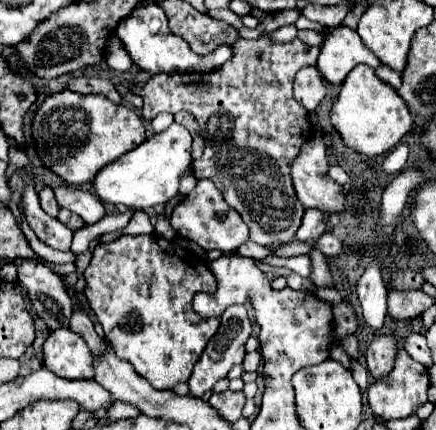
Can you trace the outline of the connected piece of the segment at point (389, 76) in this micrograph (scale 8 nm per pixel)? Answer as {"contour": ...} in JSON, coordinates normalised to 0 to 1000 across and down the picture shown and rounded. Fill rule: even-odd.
{"contour":[[[869,153],[865,163],[860,163],[860,172],[878,186],[878,191],[888,191],[888,195],[897,195],[901,205],[915,205],[920,200],[920,172],[911,172],[906,163],[897,163],[897,158],[888,158],[888,153]]]}

